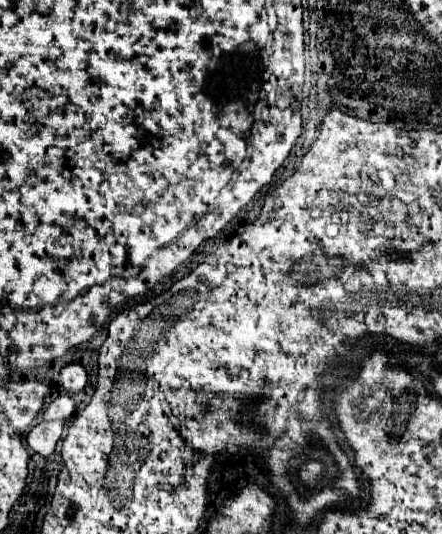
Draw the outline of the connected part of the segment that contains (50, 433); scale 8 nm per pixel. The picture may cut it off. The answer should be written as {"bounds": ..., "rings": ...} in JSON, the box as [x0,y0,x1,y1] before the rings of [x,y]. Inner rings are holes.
{"bounds":[26,421,64,457],"rings":[[[40,421],[38,425],[34,425],[26,437],[26,443],[32,451],[36,451],[42,457],[48,457],[54,453],[56,443],[62,437],[62,429],[64,429],[64,421]]]}

